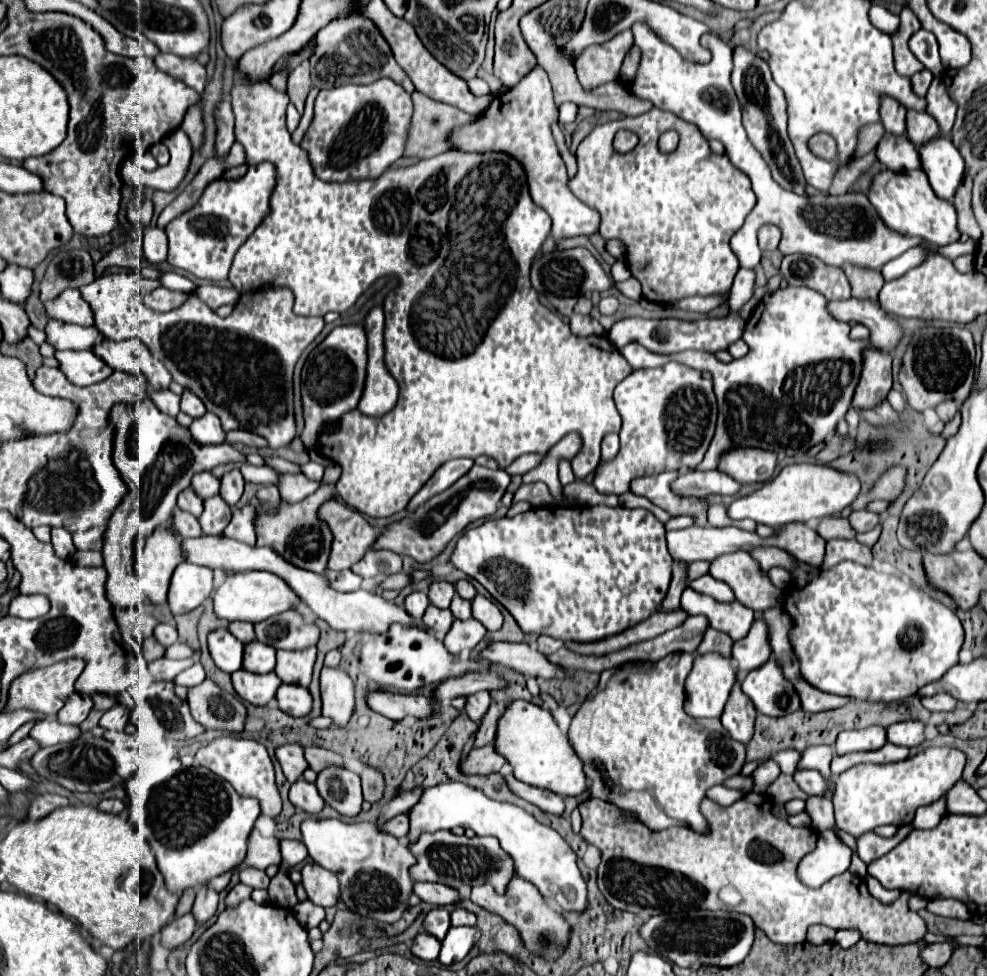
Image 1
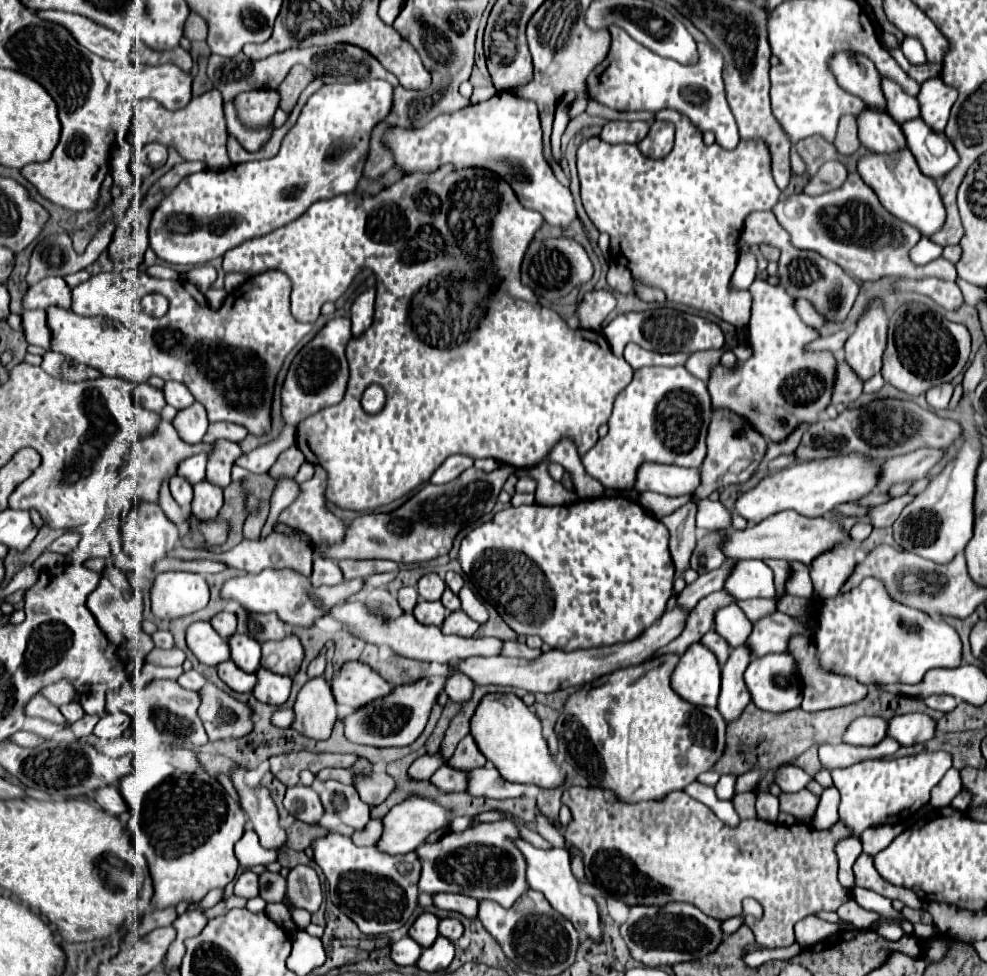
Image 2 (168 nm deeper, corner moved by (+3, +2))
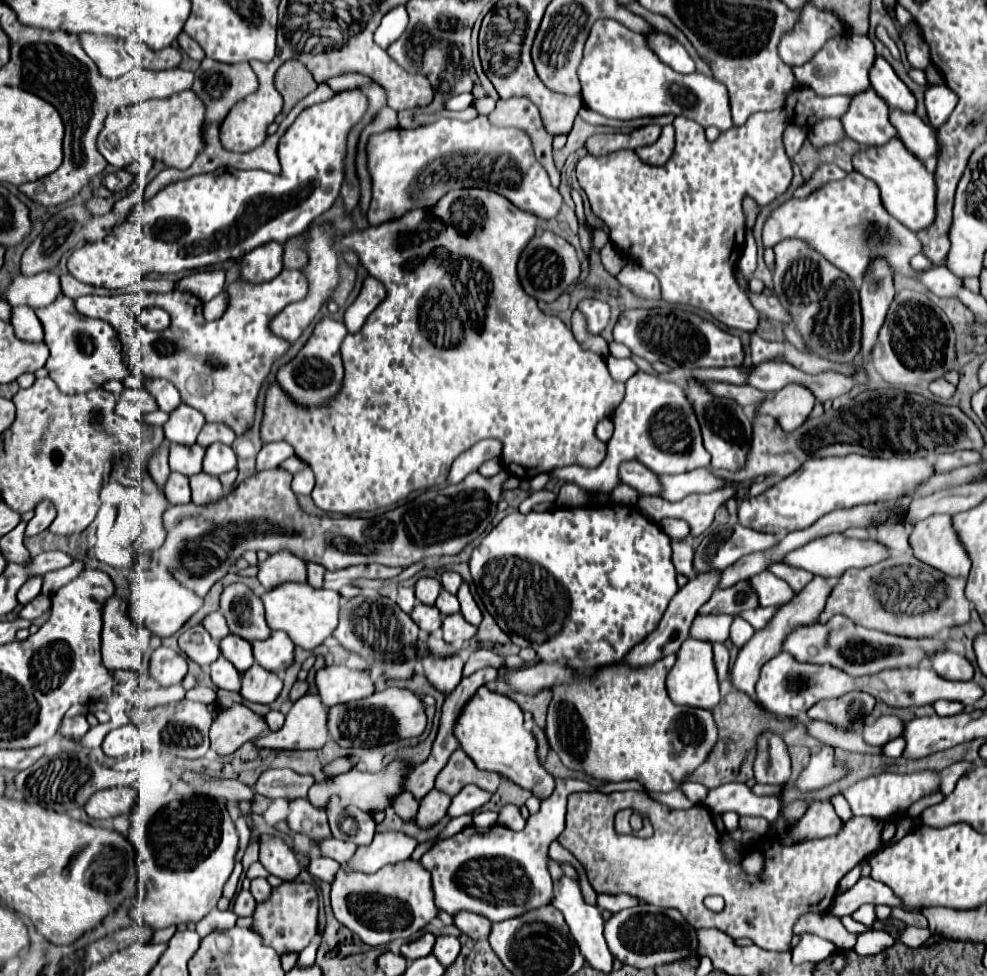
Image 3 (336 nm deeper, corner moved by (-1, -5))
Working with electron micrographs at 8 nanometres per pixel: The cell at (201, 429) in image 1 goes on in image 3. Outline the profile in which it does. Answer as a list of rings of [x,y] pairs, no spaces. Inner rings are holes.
[[[181,403],[165,423],[165,437],[177,445],[193,445],[197,441],[199,431],[205,425],[203,413],[195,411],[193,407]]]

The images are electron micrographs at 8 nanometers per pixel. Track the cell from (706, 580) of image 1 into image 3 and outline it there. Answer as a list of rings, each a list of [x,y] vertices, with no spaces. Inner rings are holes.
[[[673,541],[673,565],[677,569],[677,573],[685,575],[685,577],[693,577],[693,547],[689,541]]]

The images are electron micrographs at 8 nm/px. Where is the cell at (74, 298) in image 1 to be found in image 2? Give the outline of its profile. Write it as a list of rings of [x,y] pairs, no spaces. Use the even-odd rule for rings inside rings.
[[[47,276],[41,282],[27,288],[23,296],[23,308],[47,308],[63,306],[71,308],[71,288],[59,276]]]

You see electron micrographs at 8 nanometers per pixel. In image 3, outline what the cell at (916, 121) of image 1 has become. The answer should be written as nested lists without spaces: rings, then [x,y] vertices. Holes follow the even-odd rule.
[[[883,57],[875,59],[875,63],[871,67],[871,73],[869,73],[869,79],[871,79],[871,87],[889,105],[889,109],[899,109],[903,113],[913,113],[915,111],[913,93],[895,75],[891,65]]]

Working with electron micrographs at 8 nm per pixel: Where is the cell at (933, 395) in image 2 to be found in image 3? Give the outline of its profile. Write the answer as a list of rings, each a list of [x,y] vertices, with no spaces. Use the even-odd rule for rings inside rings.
[[[945,379],[933,381],[933,383],[929,385],[929,391],[931,391],[933,395],[941,397],[941,399],[951,399],[951,397],[955,395],[955,387],[953,387],[949,381],[945,381]]]

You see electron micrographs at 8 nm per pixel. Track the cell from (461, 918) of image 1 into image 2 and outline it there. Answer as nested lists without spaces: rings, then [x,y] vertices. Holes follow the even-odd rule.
[[[445,918],[439,922],[439,934],[451,942],[455,942],[463,934],[463,926],[457,918]]]

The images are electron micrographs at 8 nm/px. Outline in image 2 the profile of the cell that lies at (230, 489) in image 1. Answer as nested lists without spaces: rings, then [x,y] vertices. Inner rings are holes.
[[[219,440],[213,444],[213,450],[209,452],[207,462],[207,480],[225,488],[231,484],[231,466],[241,456],[241,448],[235,442]]]

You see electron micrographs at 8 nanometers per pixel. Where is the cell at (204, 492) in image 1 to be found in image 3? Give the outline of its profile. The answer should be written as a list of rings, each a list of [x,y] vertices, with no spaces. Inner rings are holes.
[[[171,445],[169,451],[169,467],[175,473],[191,477],[203,471],[203,457],[205,449],[201,445]]]

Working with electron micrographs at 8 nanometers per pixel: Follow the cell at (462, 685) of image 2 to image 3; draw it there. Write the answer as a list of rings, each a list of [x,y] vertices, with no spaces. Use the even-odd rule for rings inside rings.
[[[459,655],[447,659],[423,657],[427,681],[441,693],[451,693],[463,679],[463,661]]]

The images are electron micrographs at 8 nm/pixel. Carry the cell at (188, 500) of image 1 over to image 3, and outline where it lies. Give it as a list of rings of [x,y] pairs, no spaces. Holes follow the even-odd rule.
[[[171,473],[167,485],[165,485],[165,497],[171,505],[183,505],[191,503],[191,489],[189,489],[189,479],[179,473]]]

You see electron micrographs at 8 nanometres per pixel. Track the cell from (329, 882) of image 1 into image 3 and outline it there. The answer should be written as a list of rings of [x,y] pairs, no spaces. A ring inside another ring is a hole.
[[[297,879],[295,881],[285,881],[279,887],[273,889],[273,895],[265,903],[257,905],[253,917],[255,917],[253,929],[257,929],[263,935],[265,945],[271,945],[281,955],[287,953],[287,951],[301,953],[307,947],[307,943],[317,935],[317,917],[319,917],[319,895],[317,895],[317,889],[315,889],[315,885],[303,883],[303,881],[297,881]]]

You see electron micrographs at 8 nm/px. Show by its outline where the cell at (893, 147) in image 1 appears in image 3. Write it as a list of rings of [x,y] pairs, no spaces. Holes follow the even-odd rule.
[[[873,89],[851,99],[851,107],[843,115],[841,123],[847,137],[859,141],[863,147],[879,147],[897,137],[897,131],[889,121],[889,107],[873,93]]]

